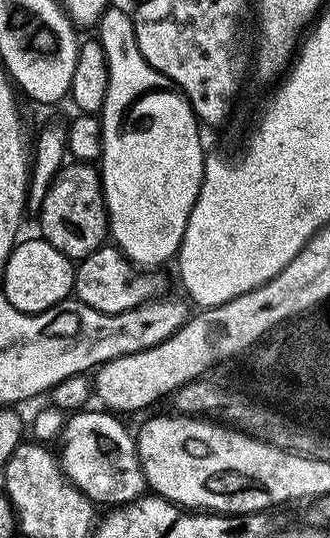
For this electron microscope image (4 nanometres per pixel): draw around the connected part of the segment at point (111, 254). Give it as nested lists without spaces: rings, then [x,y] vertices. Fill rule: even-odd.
[[[103,244],[77,263],[73,293],[79,302],[88,304],[88,308],[96,308],[109,314],[124,312],[149,302],[159,293],[158,278],[154,274],[157,273],[147,272],[129,262],[117,246]]]

